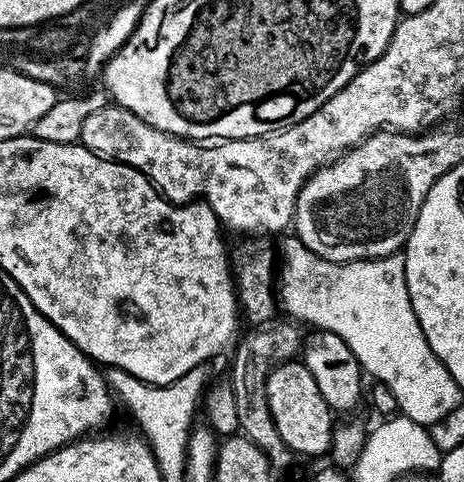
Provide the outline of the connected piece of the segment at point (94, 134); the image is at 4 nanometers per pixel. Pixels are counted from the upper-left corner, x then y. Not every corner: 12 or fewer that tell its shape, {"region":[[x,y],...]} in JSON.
{"region":[[106,103],[92,153],[245,235],[293,225],[307,179],[285,137],[186,141]]}

